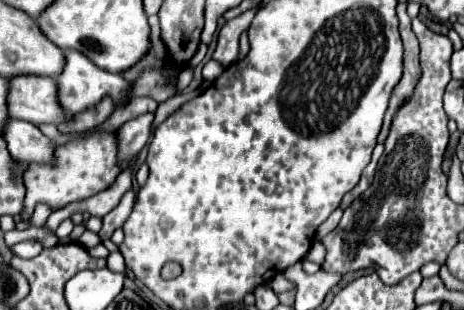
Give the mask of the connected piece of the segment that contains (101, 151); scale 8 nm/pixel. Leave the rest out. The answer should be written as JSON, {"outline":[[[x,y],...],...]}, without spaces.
{"outline":[[[95,130],[63,146],[57,146],[55,160],[51,164],[29,164],[23,174],[23,184],[27,188],[25,206],[21,212],[23,222],[31,220],[35,204],[47,204],[51,210],[59,210],[71,202],[79,202],[107,190],[115,182],[119,172],[121,168],[117,158],[115,132]]]}

